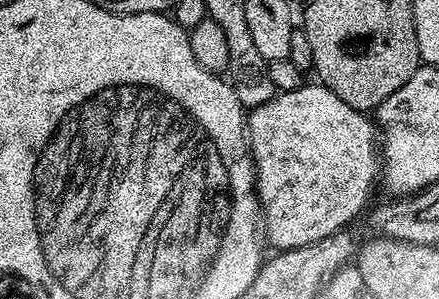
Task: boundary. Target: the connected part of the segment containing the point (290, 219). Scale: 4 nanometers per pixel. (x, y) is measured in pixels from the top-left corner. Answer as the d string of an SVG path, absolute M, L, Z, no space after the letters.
M302 83L300 88L290 92L278 92L271 102L263 102L263 106L252 109L245 121L249 152L257 174L257 201L261 204L263 236L277 250L311 246L311 242L319 242L348 229L349 223L370 207L369 195L379 184L382 162L379 132L374 121L366 113L347 106L339 94L324 84L312 83Z

